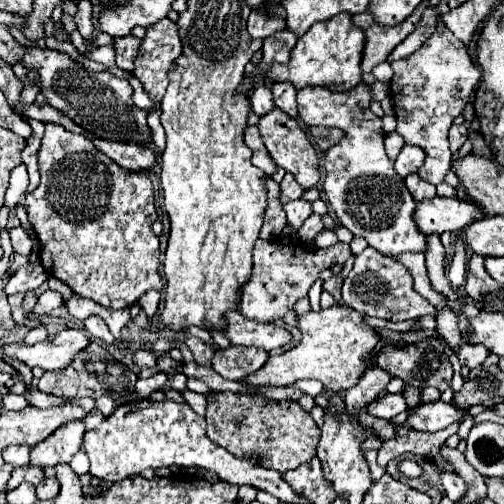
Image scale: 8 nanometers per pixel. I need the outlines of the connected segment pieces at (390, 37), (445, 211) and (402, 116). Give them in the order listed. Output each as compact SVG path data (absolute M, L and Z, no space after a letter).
M416 8L416 12L412 12L412 16L408 16L408 20L404 20L404 24L398 24L396 28L380 28L378 24L374 24L364 30L366 40L364 40L364 54L360 62L362 72L372 72L374 66L386 62L388 54L416 28L422 16L420 10L422 8Z
M432 198L416 204L416 224L424 234L458 232L474 220L486 218L486 212L472 200L462 198Z
M438 20L434 34L422 44L420 50L398 62L392 62L392 68L394 78L390 80L390 90L398 90L392 96L398 118L396 130L402 134L406 144L420 146L426 152L426 160L418 170L418 176L436 186L450 170L452 154L448 146L448 130L452 120L462 114L482 74L472 64L466 46L452 36L442 20Z

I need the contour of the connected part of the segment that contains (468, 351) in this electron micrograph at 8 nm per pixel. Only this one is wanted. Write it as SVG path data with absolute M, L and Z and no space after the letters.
M462 342L460 352L458 352L458 360L460 360L460 364L462 364L462 366L468 366L470 370L482 366L484 360L486 360L488 356L490 356L490 352L488 352L488 348L484 348L482 344L474 344L474 346L470 346L470 344Z

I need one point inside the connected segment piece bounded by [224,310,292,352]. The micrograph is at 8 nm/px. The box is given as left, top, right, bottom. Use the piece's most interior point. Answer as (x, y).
(240, 331)

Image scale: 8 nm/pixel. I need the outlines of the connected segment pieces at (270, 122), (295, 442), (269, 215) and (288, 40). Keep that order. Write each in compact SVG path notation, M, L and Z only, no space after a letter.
M274 108L272 112L268 112L266 116L260 118L260 134L262 134L262 140L264 140L270 156L274 158L274 162L280 168L284 168L286 172L290 172L304 190L318 186L318 180L320 180L318 154L316 154L314 146L310 144L308 136L304 134L304 130L298 126L296 120L292 120L290 116L286 116L278 108Z
M212 390L204 420L206 436L218 446L222 446L236 458L246 458L280 474L312 460L316 456L316 446L320 440L320 428L312 420L310 412L302 410L298 402L274 402L264 398L262 394L234 394Z
M266 178L266 190L268 190L268 206L264 212L264 224L260 232L262 240L278 238L282 234L282 228L286 226L286 214L280 204L280 184L276 184L272 178Z
M280 30L274 36L264 40L262 46L262 62L260 62L260 70L270 68L276 62L288 62L290 60L290 50L294 48L294 44L298 42L298 36L288 32L288 30Z

